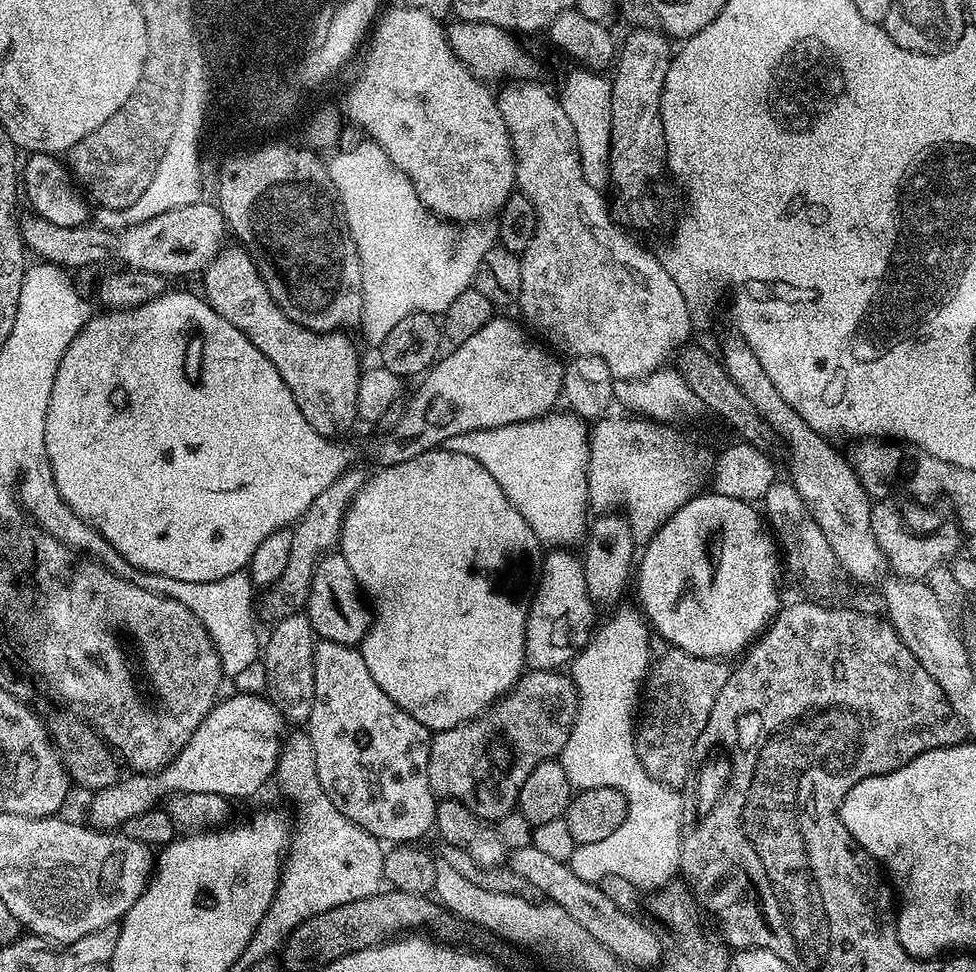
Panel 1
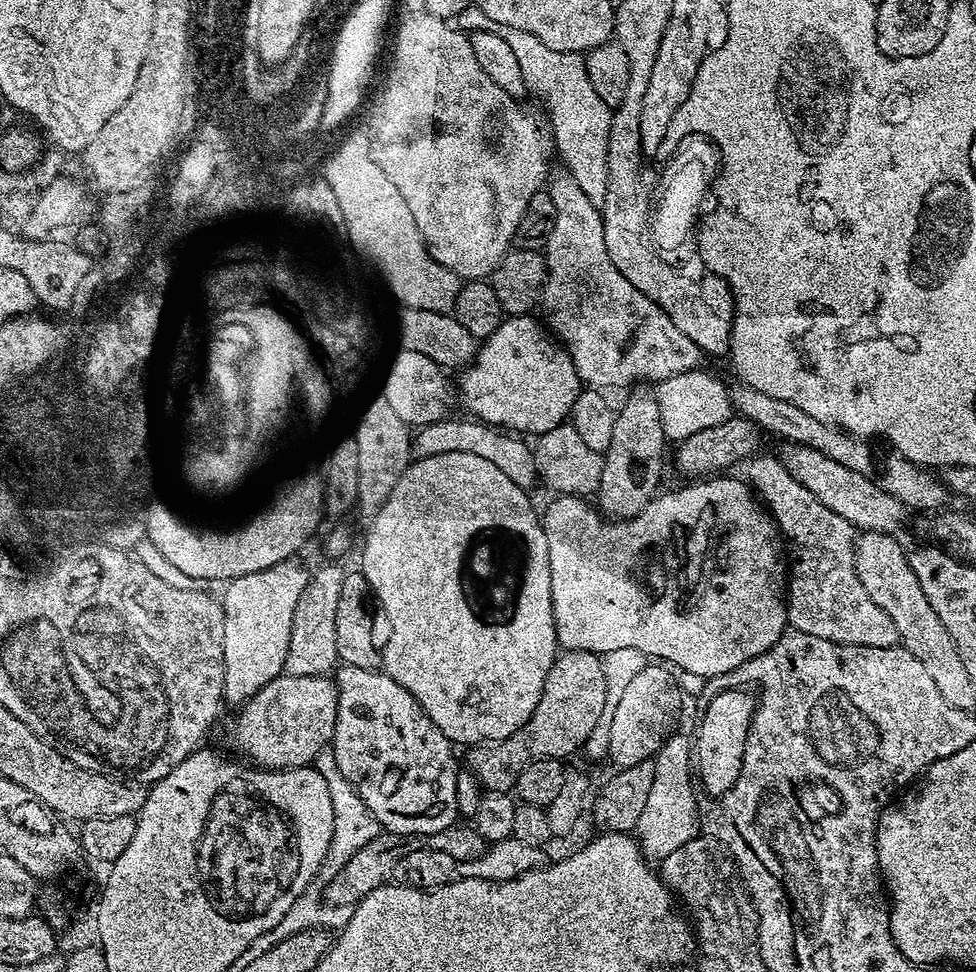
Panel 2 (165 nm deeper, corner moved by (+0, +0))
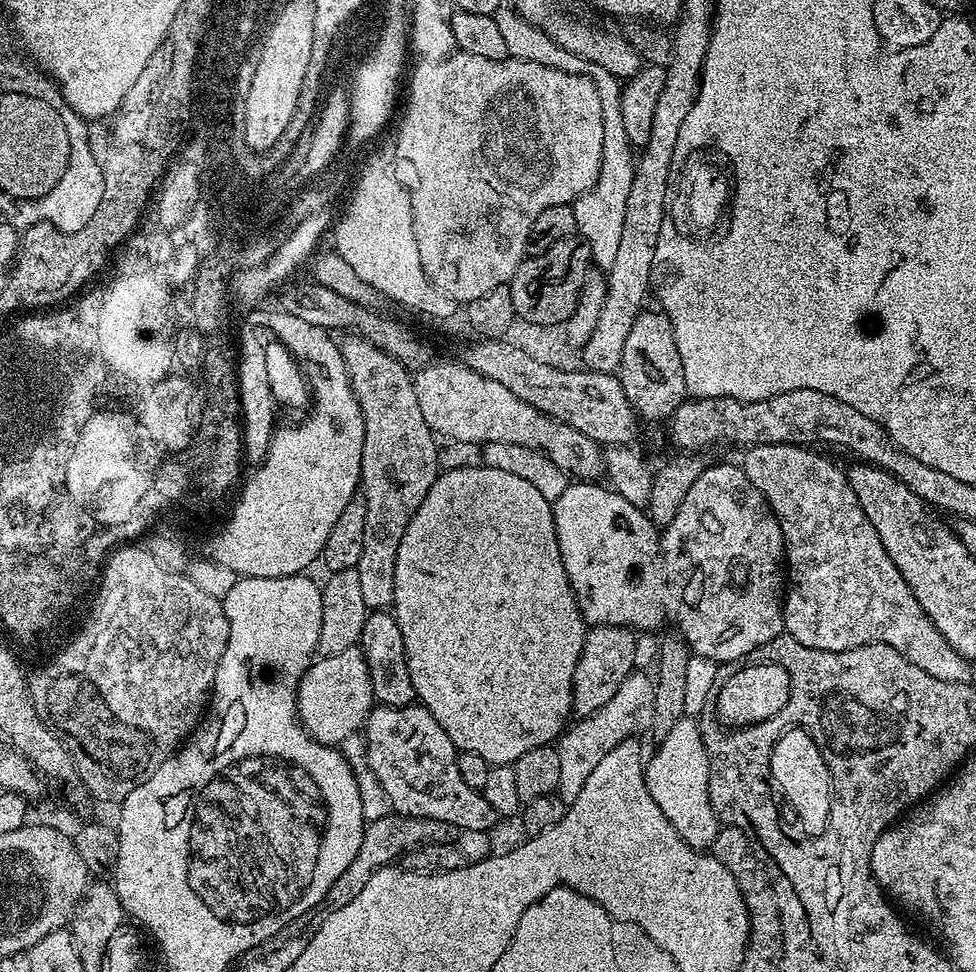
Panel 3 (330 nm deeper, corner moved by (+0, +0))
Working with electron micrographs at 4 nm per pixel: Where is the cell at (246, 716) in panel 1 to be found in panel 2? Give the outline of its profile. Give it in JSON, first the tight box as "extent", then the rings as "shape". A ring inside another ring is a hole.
{"extent":[236,674,338,772],"shape":[[[281,674],[258,694],[248,697],[239,712],[236,740],[255,767],[273,772],[281,772],[283,768],[307,768],[317,754],[332,743],[338,718],[336,685],[328,676]]]}

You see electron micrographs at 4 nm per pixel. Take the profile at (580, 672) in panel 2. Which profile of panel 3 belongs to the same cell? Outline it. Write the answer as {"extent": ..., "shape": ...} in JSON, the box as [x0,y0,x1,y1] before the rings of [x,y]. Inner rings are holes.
{"extent":[572,624,637,717],"shape":[[[598,624],[589,627],[584,634],[582,654],[574,670],[572,683],[572,710],[577,717],[592,716],[618,691],[618,686],[635,669],[634,650],[637,633],[631,628]]]}

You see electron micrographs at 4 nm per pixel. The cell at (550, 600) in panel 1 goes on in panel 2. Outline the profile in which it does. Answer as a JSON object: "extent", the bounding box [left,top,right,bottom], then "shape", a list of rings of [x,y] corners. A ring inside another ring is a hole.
{"extent":[543,474,788,677],"shape":[[[724,474],[719,478],[688,482],[685,483],[688,484],[685,488],[676,488],[673,492],[661,491],[652,497],[652,501],[644,507],[639,516],[631,516],[629,520],[609,518],[597,511],[593,505],[592,509],[587,499],[578,496],[557,495],[556,501],[548,509],[543,509],[546,550],[550,550],[550,594],[554,606],[554,630],[557,632],[557,645],[561,649],[597,654],[623,648],[642,650],[642,654],[648,658],[663,658],[673,669],[694,671],[702,676],[709,674],[713,677],[742,666],[742,662],[776,645],[788,624],[786,548],[776,521],[766,511],[755,491],[743,479],[731,480],[728,476],[731,475]]]}

